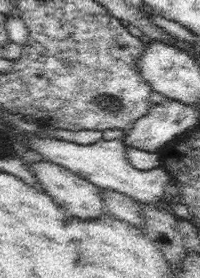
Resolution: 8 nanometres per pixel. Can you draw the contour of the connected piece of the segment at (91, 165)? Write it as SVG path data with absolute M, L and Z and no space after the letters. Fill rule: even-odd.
M38 135L29 138L31 149L36 150L43 156L43 159L62 165L63 167L77 172L87 181L95 184L98 188L118 191L119 193L135 198L140 203L157 205L159 199L163 199L168 191L168 183L171 174L163 166L143 171L133 167L126 157L124 137L105 141L103 139L89 145L61 141L57 138L41 138Z

